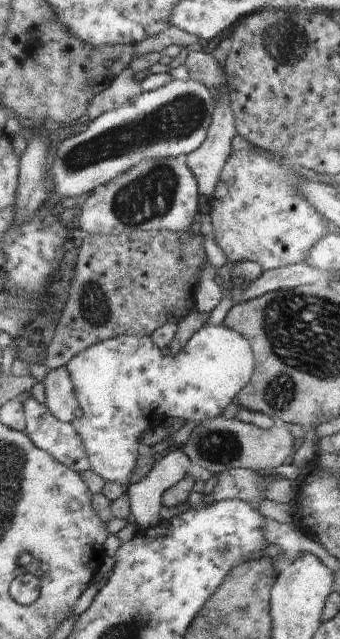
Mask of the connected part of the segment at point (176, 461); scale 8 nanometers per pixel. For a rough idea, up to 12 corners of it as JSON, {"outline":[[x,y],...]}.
{"outline":[[172,446],[146,478],[128,486],[139,528],[160,522],[162,494],[187,475],[190,459]]}

